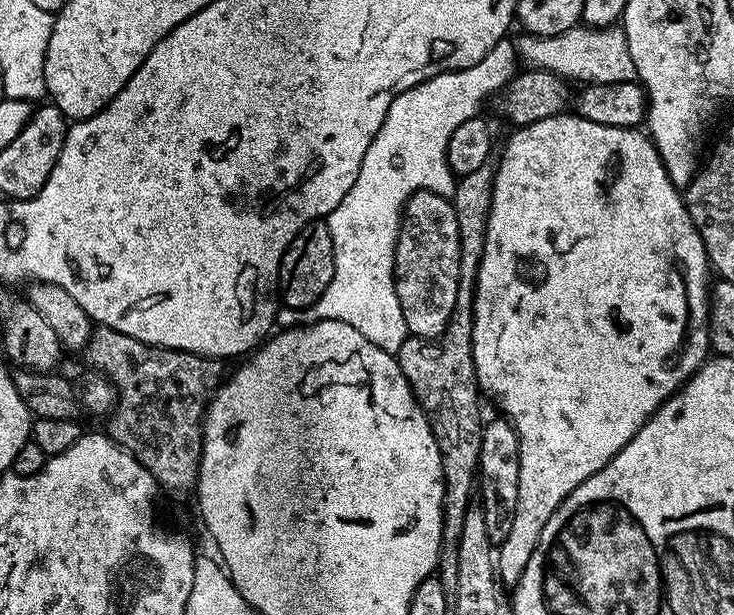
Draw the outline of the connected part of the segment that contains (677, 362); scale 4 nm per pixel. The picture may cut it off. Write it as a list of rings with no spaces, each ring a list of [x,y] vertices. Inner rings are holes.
[[[561,114],[551,116],[550,118],[542,118],[542,122],[534,122],[533,124],[517,127],[513,132],[516,133],[505,142],[504,153],[501,154],[500,160],[498,156],[496,177],[494,178],[494,186],[492,187],[490,214],[488,215],[488,225],[486,226],[486,242],[482,250],[482,262],[476,271],[476,282],[472,294],[472,353],[474,354],[476,386],[487,399],[489,396],[489,398],[504,411],[501,413],[512,421],[512,425],[516,428],[516,433],[520,439],[520,493],[518,494],[518,511],[514,514],[514,527],[510,530],[509,537],[505,538],[498,546],[498,576],[505,585],[508,583],[508,586],[515,586],[522,578],[522,574],[526,570],[526,562],[530,562],[530,558],[538,546],[538,538],[542,538],[542,530],[546,530],[546,522],[554,514],[554,510],[558,510],[560,503],[562,503],[579,484],[586,482],[586,478],[590,478],[598,470],[602,470],[602,466],[606,466],[611,462],[622,450],[622,446],[626,446],[626,442],[630,442],[630,438],[634,438],[634,434],[638,434],[641,426],[704,365],[705,360],[709,359],[710,356],[710,345],[708,342],[708,301],[710,299],[710,279],[708,280],[708,272],[710,276],[710,265],[708,255],[704,249],[702,238],[690,218],[688,207],[684,205],[681,189],[676,188],[674,182],[670,182],[670,178],[666,174],[666,166],[660,157],[660,152],[655,144],[652,143],[651,139],[649,139],[643,131],[637,130],[636,128],[602,126],[598,122],[590,122],[586,118],[575,114]]]

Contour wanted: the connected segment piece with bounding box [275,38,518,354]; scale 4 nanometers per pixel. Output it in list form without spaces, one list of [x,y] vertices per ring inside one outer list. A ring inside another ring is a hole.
[[[505,38],[488,51],[482,62],[457,72],[443,72],[394,97],[386,114],[386,122],[382,122],[382,130],[374,134],[374,142],[370,142],[370,150],[366,150],[366,158],[362,158],[362,170],[358,170],[354,186],[350,186],[346,198],[342,198],[342,202],[338,202],[336,209],[326,218],[330,238],[334,242],[334,278],[330,278],[330,286],[326,286],[322,298],[318,298],[318,302],[314,302],[309,308],[281,307],[276,313],[277,329],[299,328],[305,324],[317,324],[320,320],[337,320],[346,322],[346,326],[354,326],[354,330],[358,330],[362,338],[374,342],[374,346],[382,350],[394,354],[400,349],[402,342],[408,339],[409,335],[406,318],[402,318],[402,306],[398,306],[398,294],[394,286],[394,254],[404,207],[415,192],[422,190],[430,190],[451,198],[456,189],[457,177],[453,176],[446,160],[446,146],[450,143],[450,134],[454,134],[455,128],[462,126],[466,118],[481,115],[480,107],[491,96],[493,99],[500,89],[505,88],[517,71],[515,43]]]

